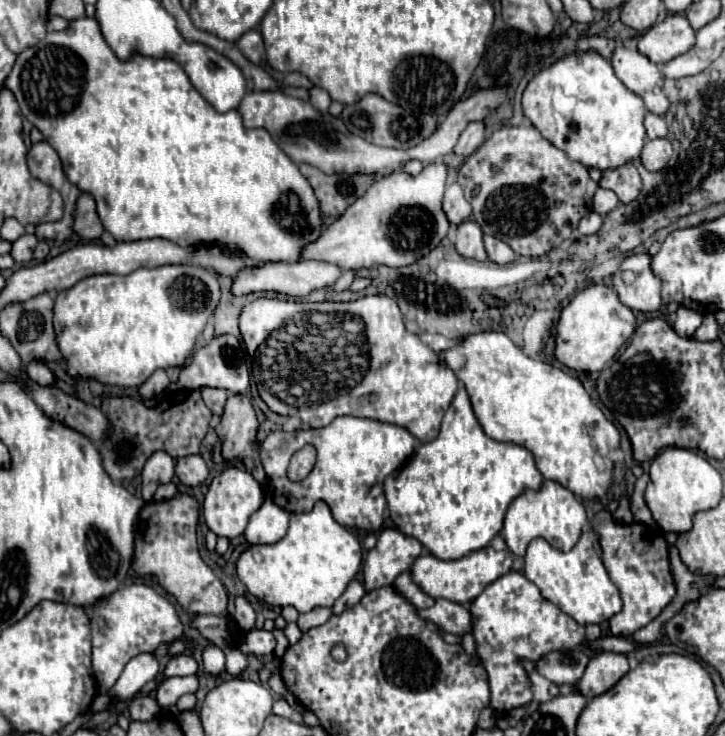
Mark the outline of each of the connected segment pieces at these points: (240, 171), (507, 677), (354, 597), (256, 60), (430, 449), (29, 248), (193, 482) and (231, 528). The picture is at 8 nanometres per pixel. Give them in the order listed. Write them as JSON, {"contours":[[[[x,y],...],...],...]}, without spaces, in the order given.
{"contours":[[[[83,16],[77,20],[71,20],[65,30],[59,32],[47,32],[43,40],[39,40],[35,46],[23,50],[17,56],[17,62],[11,70],[11,74],[5,80],[5,88],[13,92],[17,98],[23,116],[41,130],[45,140],[55,148],[59,154],[59,160],[63,164],[63,172],[69,182],[79,186],[79,190],[89,192],[97,202],[97,212],[101,216],[103,228],[115,238],[115,240],[147,240],[147,238],[167,238],[171,242],[177,242],[181,246],[193,244],[193,242],[237,242],[249,258],[257,258],[257,262],[297,262],[297,254],[301,254],[301,246],[305,242],[313,242],[317,234],[321,234],[323,218],[319,212],[319,202],[309,186],[309,182],[301,176],[299,168],[291,162],[291,158],[271,140],[269,132],[265,128],[247,130],[241,122],[241,114],[237,110],[229,110],[225,114],[217,114],[197,90],[193,90],[193,84],[189,82],[187,74],[177,66],[173,60],[159,60],[149,58],[143,54],[131,54],[127,60],[119,60],[115,52],[105,42],[99,22],[95,18]]],[[[513,570],[491,582],[473,600],[471,616],[473,636],[477,640],[477,656],[489,674],[491,708],[497,716],[533,700],[527,684],[527,672],[519,664],[521,658],[537,660],[541,654],[549,654],[553,650],[571,650],[585,640],[585,628],[581,624],[545,600],[533,582],[529,582],[521,572]]],[[[351,580],[349,582],[349,586],[345,588],[345,592],[337,598],[337,602],[333,604],[333,612],[335,614],[341,614],[343,610],[347,610],[349,606],[355,606],[361,598],[363,598],[363,594],[365,594],[365,588],[363,588],[363,584],[361,584],[361,580]]],[[[249,30],[245,32],[239,42],[237,42],[237,48],[243,52],[243,56],[247,60],[251,60],[253,64],[261,64],[261,58],[265,54],[265,48],[263,48],[263,38],[261,38],[261,32],[259,30]]],[[[459,384],[455,398],[445,412],[439,436],[427,444],[421,444],[401,470],[385,478],[385,496],[391,520],[403,534],[417,538],[433,556],[441,560],[457,560],[479,548],[485,548],[503,528],[503,516],[511,500],[517,498],[525,488],[537,490],[541,482],[543,476],[537,470],[533,454],[527,448],[497,442],[483,432],[473,414],[465,386]]],[[[23,234],[17,242],[13,242],[11,256],[17,264],[27,264],[33,260],[33,250],[37,246],[37,238],[33,234]]],[[[195,454],[195,456],[177,458],[175,474],[181,480],[181,484],[185,484],[185,486],[199,486],[201,482],[205,482],[209,470],[207,470],[203,458],[199,454]]],[[[235,466],[223,470],[219,476],[213,478],[209,492],[203,502],[203,516],[207,526],[217,534],[225,538],[237,538],[245,532],[245,526],[249,522],[249,516],[263,504],[263,490],[259,482],[251,476],[249,470],[239,470]]]]}

